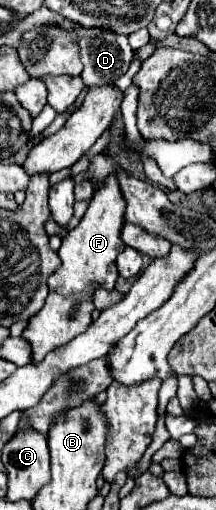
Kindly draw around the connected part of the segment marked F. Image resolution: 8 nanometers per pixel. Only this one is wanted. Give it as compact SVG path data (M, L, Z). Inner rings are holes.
M111 173L105 183L95 189L95 195L89 201L89 209L85 211L83 219L63 237L63 243L57 251L61 267L49 279L49 295L45 299L43 309L31 317L29 327L23 333L23 337L33 347L33 359L43 359L43 355L55 351L55 347L67 345L75 335L83 333L91 325L91 313L95 309L91 303L93 289L111 289L117 281L115 257L125 247L121 239L121 231L125 225L125 209L127 201L123 199L117 173Z

